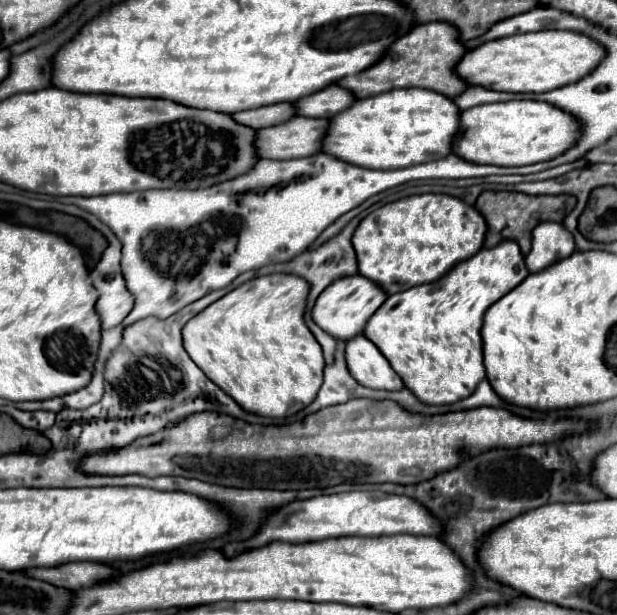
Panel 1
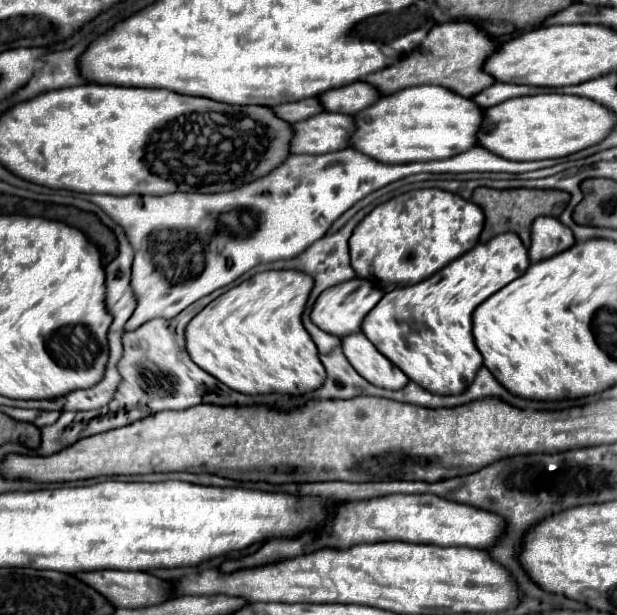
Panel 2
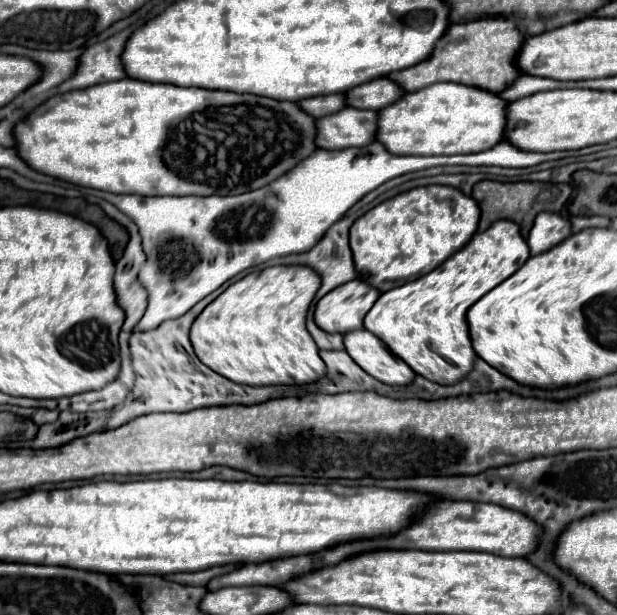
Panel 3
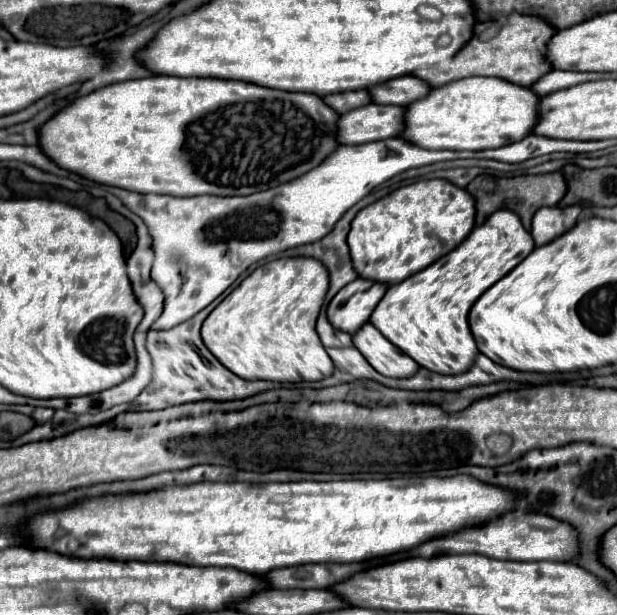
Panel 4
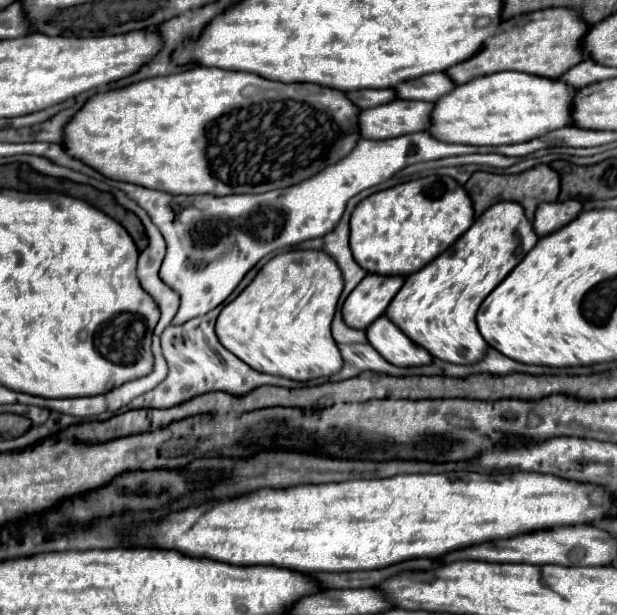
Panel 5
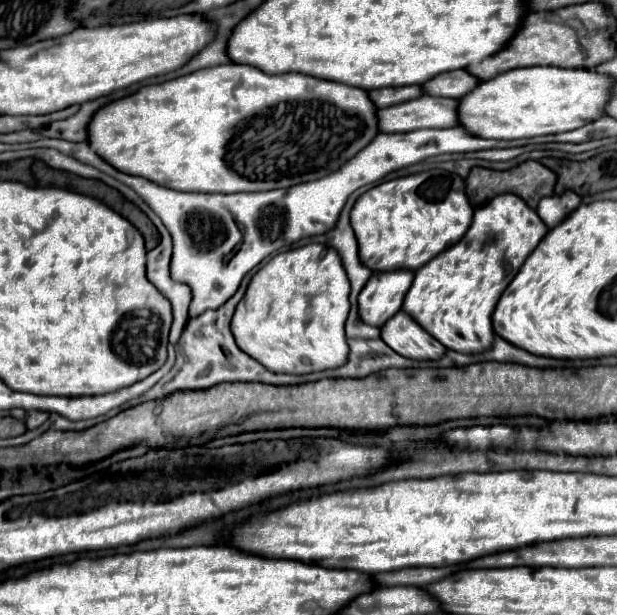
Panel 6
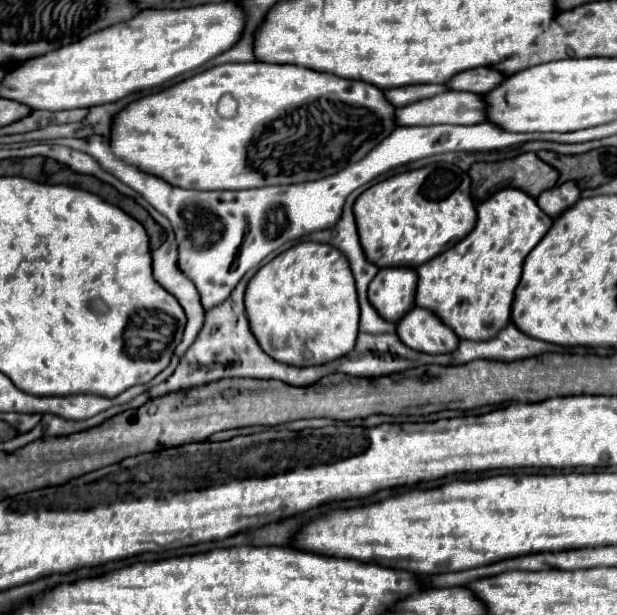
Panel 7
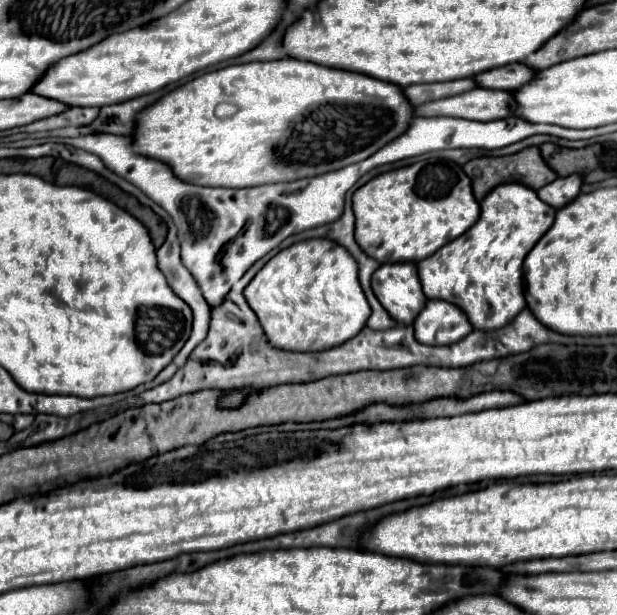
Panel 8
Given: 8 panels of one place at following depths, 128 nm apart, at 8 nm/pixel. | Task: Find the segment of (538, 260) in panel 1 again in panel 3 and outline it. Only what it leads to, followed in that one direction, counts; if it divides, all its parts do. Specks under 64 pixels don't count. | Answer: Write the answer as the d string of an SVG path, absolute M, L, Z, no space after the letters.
M542 212L538 214L538 218L534 220L534 226L530 230L528 236L528 246L530 246L530 254L542 254L546 250L550 250L552 246L556 246L558 242L566 240L572 234L572 224L566 216L558 214L558 212Z

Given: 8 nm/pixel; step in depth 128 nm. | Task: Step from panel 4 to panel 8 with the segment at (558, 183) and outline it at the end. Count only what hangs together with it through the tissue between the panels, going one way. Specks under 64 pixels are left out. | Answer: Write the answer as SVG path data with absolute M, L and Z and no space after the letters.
M530 146L530 148L524 148L524 150L520 150L520 152L512 154L512 156L502 156L502 158L474 158L474 160L470 160L470 162L464 164L464 172L472 180L472 190L474 190L474 196L476 196L478 202L494 186L504 184L504 182L518 182L518 184L530 186L532 190L538 190L538 188L546 186L550 180L556 178L556 174L544 164L538 146Z

